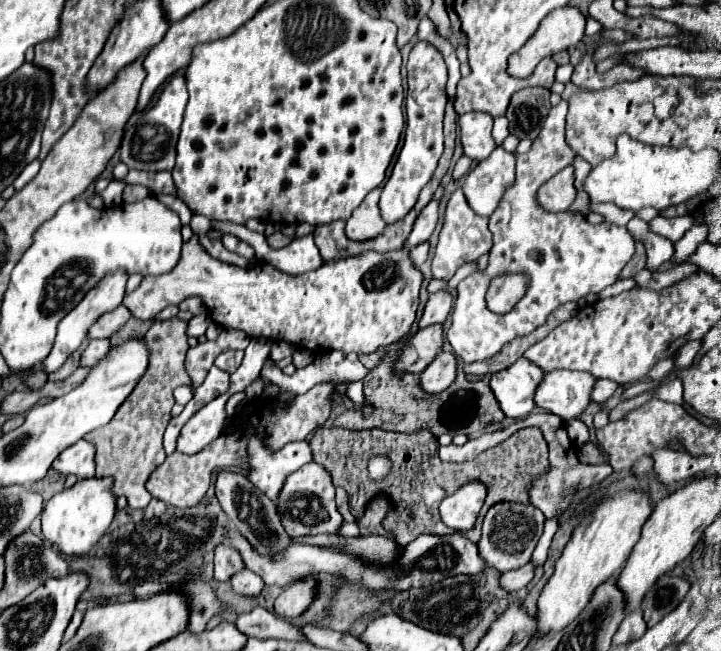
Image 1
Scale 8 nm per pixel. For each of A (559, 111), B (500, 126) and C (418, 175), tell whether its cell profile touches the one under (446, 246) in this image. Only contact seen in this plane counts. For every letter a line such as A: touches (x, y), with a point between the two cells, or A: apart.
A: touches (491, 234)
B: apart
C: apart

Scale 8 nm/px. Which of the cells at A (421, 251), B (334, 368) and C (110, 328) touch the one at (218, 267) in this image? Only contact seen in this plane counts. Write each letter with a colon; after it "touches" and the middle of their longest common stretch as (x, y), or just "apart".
A: touches (412, 260)
B: touches (339, 350)
C: touches (128, 308)

